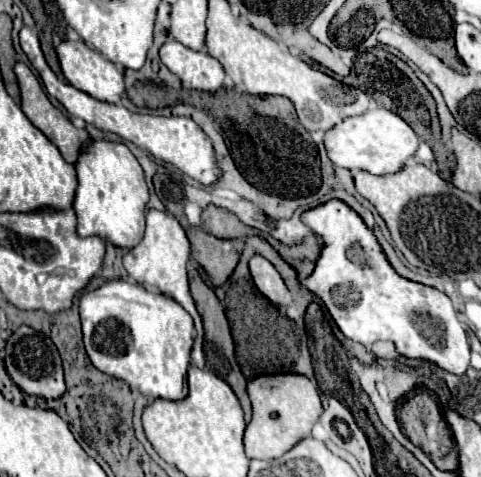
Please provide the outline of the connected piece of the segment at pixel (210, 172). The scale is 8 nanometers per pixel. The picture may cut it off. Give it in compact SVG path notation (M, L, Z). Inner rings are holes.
M22 26L22 30L18 32L20 38L20 46L26 52L30 64L34 66L34 70L40 74L44 88L50 96L54 96L72 116L82 118L84 122L106 130L106 132L114 132L118 136L122 136L124 140L134 142L138 148L142 148L144 152L152 154L156 160L164 160L174 164L176 168L180 168L184 174L192 176L194 180L202 182L202 184L212 184L218 178L218 168L216 168L216 160L214 160L214 150L212 150L212 142L208 140L208 136L200 130L198 124L194 124L190 118L166 118L166 116L154 116L154 114L138 114L138 112L130 112L126 110L122 104L110 104L110 102L102 102L96 100L94 96L74 88L72 84L66 84L64 80L60 80L50 66L46 64L42 50L40 50L40 42L36 38L36 34L32 32L30 26Z

